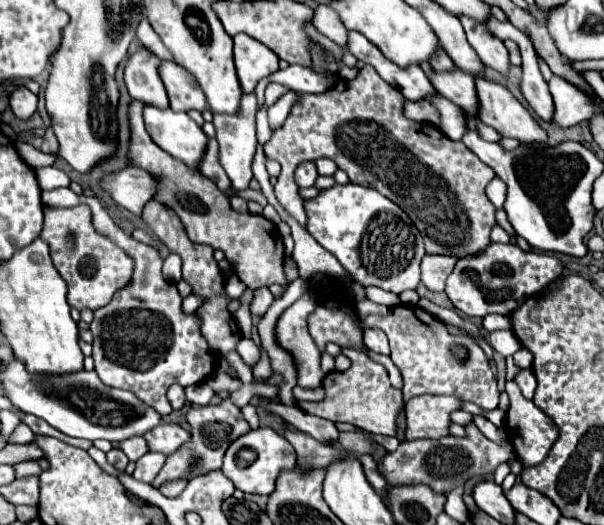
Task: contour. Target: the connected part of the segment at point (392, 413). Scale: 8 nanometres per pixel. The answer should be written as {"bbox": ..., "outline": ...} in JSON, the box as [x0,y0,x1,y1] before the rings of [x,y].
{"bbox":[298,347,402,436],"outline":[[[342,347],[342,355],[346,355],[352,365],[342,373],[332,371],[324,377],[324,391],[328,391],[328,397],[320,403],[298,403],[298,407],[334,423],[350,423],[372,435],[395,436],[396,413],[402,409],[402,393],[390,385],[388,371],[358,349]]]}

